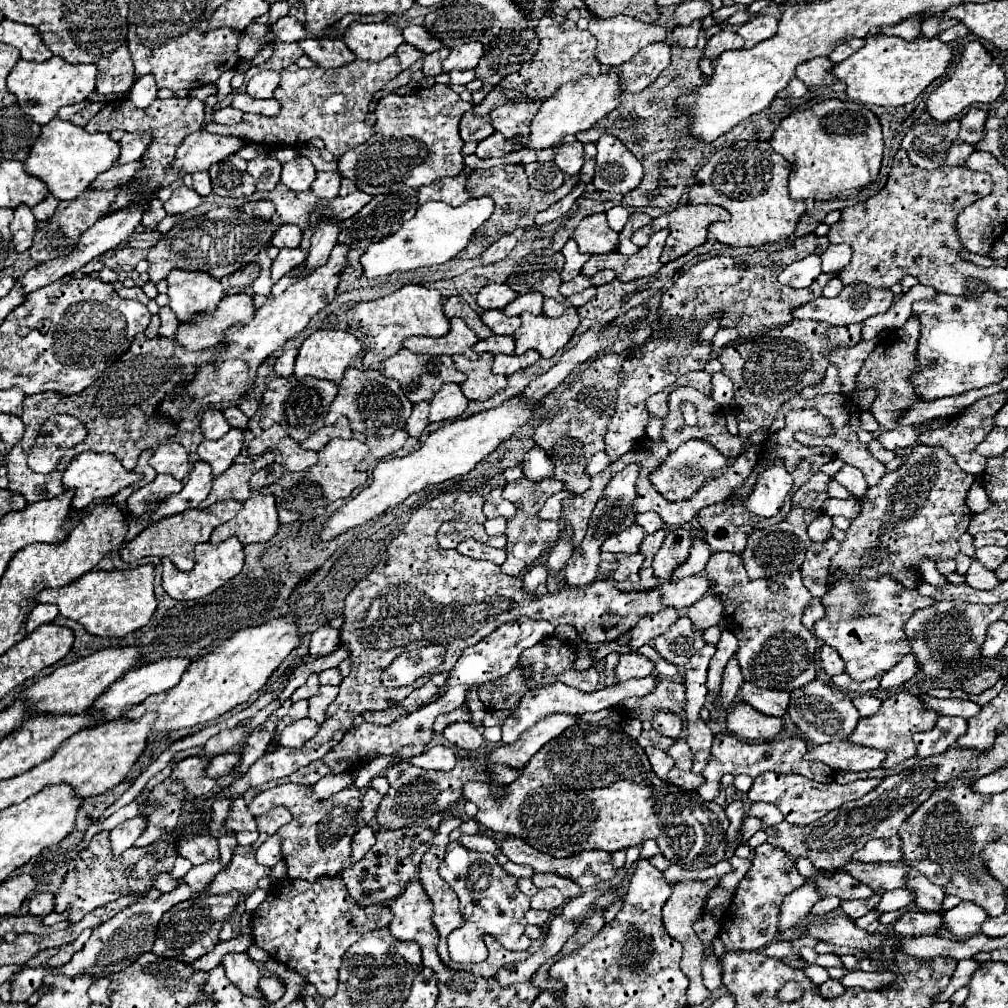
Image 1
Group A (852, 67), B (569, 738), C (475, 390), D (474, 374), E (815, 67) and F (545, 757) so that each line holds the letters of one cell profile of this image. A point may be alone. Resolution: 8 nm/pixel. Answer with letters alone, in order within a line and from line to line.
A
B F
C D
E

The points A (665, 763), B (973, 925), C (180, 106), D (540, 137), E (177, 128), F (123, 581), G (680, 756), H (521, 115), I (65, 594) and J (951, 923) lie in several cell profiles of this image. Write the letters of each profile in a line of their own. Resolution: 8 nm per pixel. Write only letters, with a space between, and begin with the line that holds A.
A
B J
C E
D
F I
G
H

